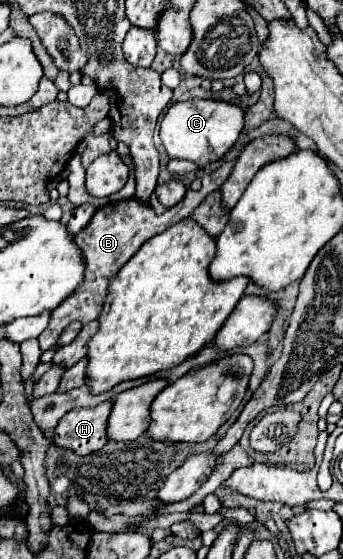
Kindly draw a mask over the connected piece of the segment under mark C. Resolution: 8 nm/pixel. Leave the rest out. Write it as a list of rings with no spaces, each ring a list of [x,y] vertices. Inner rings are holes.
[[[189,99],[173,103],[161,119],[161,141],[169,157],[189,159],[201,169],[221,159],[237,141],[245,125],[245,111],[237,105],[213,99]]]

